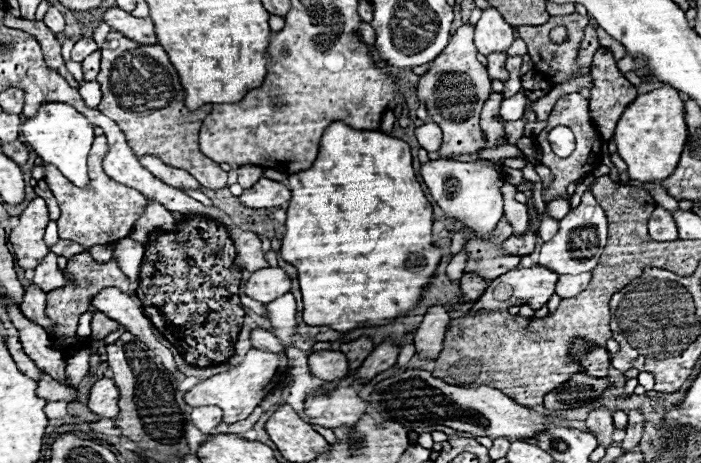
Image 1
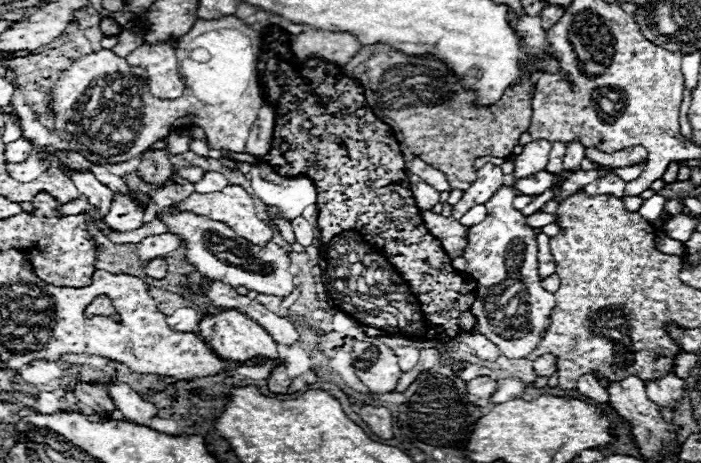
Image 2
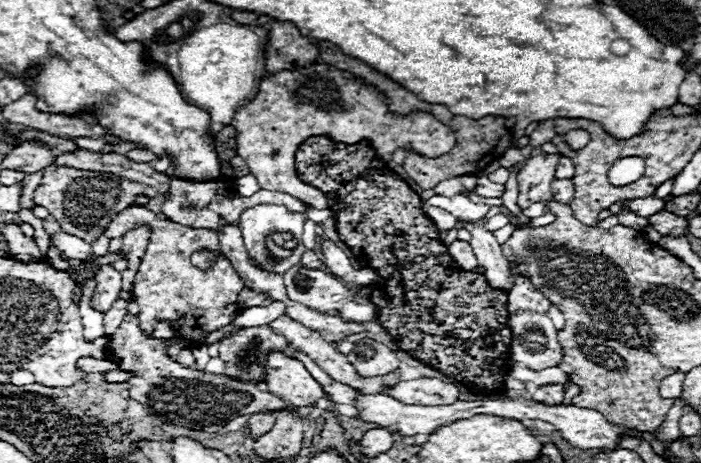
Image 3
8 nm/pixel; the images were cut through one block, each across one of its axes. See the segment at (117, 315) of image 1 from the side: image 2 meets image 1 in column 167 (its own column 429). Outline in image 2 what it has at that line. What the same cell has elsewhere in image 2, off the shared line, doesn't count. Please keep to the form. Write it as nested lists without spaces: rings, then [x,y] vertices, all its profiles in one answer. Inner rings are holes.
[[[428,348],[420,350],[420,356],[417,364],[408,372],[403,372],[398,382],[396,392],[404,392],[408,388],[408,384],[419,376],[422,372],[430,370],[437,362],[440,361],[441,352],[436,348]]]

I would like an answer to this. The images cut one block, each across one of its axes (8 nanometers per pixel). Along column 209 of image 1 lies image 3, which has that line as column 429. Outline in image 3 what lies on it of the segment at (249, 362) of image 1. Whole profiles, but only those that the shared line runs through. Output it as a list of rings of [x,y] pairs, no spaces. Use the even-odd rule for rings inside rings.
[[[418,378],[398,382],[388,394],[402,404],[442,406],[454,404],[460,392],[454,384],[446,384],[436,378]]]

